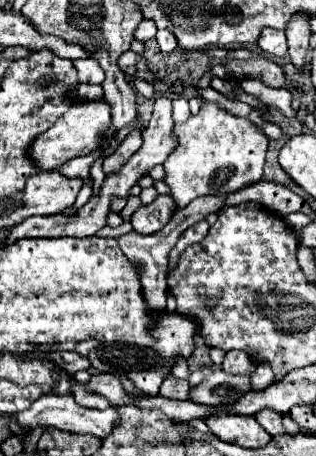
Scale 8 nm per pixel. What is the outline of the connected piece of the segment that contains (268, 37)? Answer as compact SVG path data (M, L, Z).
M265 29L265 33L261 33L261 41L259 47L275 57L285 57L287 55L287 37L283 31L277 29Z

